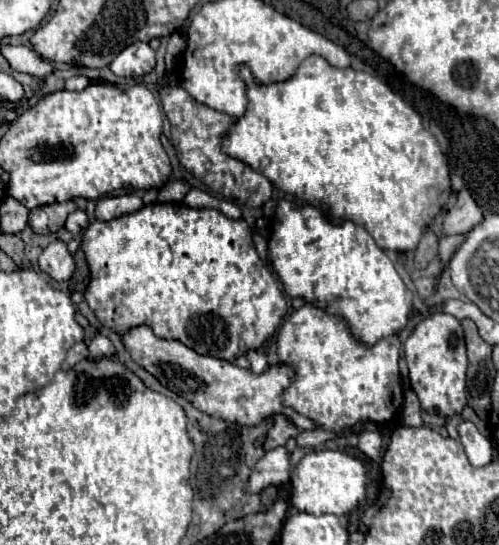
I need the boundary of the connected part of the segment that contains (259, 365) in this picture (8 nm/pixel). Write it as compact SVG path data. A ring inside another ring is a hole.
M247 352L247 358L249 358L251 370L253 370L255 374L265 372L265 368L267 368L267 358L265 358L263 354L259 354L259 352Z

